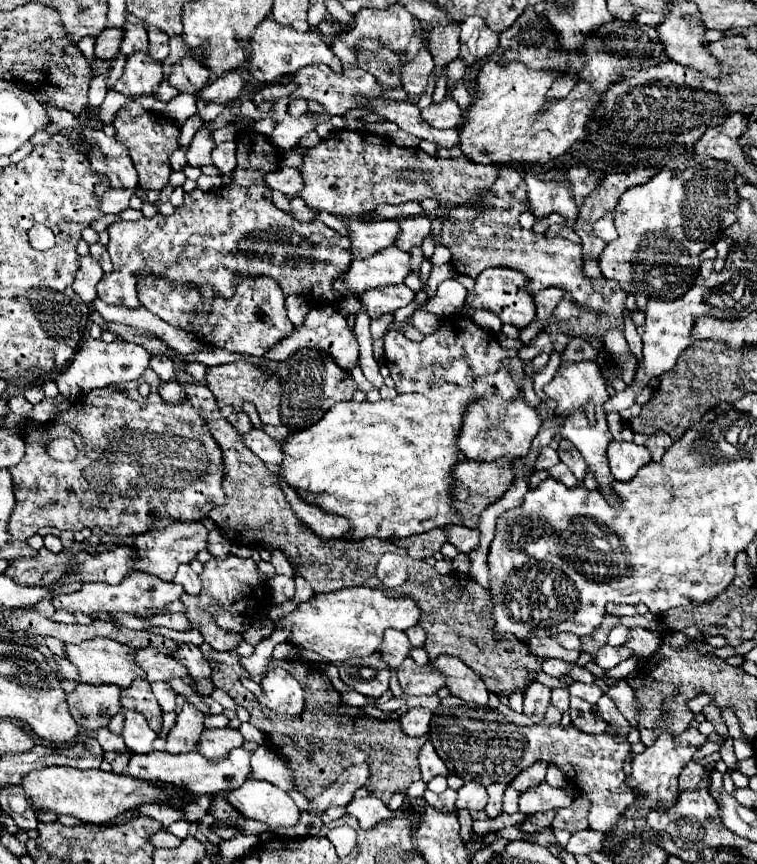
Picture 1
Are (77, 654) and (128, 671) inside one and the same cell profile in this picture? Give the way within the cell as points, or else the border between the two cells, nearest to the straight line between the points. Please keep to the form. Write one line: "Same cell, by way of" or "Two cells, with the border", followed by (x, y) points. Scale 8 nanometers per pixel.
Same cell, by way of (103, 659)

